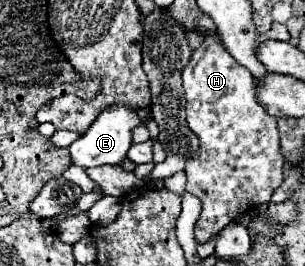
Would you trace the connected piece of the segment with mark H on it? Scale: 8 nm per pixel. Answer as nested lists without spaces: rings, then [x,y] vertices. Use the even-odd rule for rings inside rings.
[[[207,36],[203,44],[193,52],[189,66],[183,70],[183,88],[187,98],[187,124],[199,138],[197,154],[189,158],[185,164],[185,174],[187,174],[185,192],[201,200],[203,210],[201,218],[195,224],[195,240],[197,244],[205,244],[213,236],[217,236],[227,224],[235,222],[237,216],[249,212],[247,208],[271,202],[273,192],[285,180],[283,176],[285,160],[279,150],[277,120],[271,114],[267,114],[263,106],[255,102],[255,90],[257,90],[255,78],[225,50],[225,46],[215,36]]]

